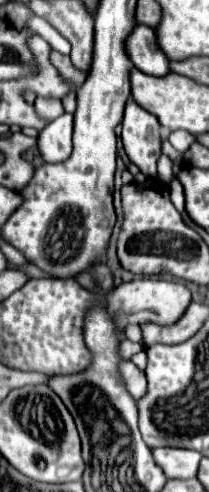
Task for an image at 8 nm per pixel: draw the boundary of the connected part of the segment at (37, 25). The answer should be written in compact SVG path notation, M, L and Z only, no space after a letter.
M33 18L31 20L31 28L35 28L35 32L39 32L49 44L51 44L51 48L53 50L57 50L57 52L61 52L61 54L69 54L71 52L71 44L49 24L49 22L45 22L43 18Z

